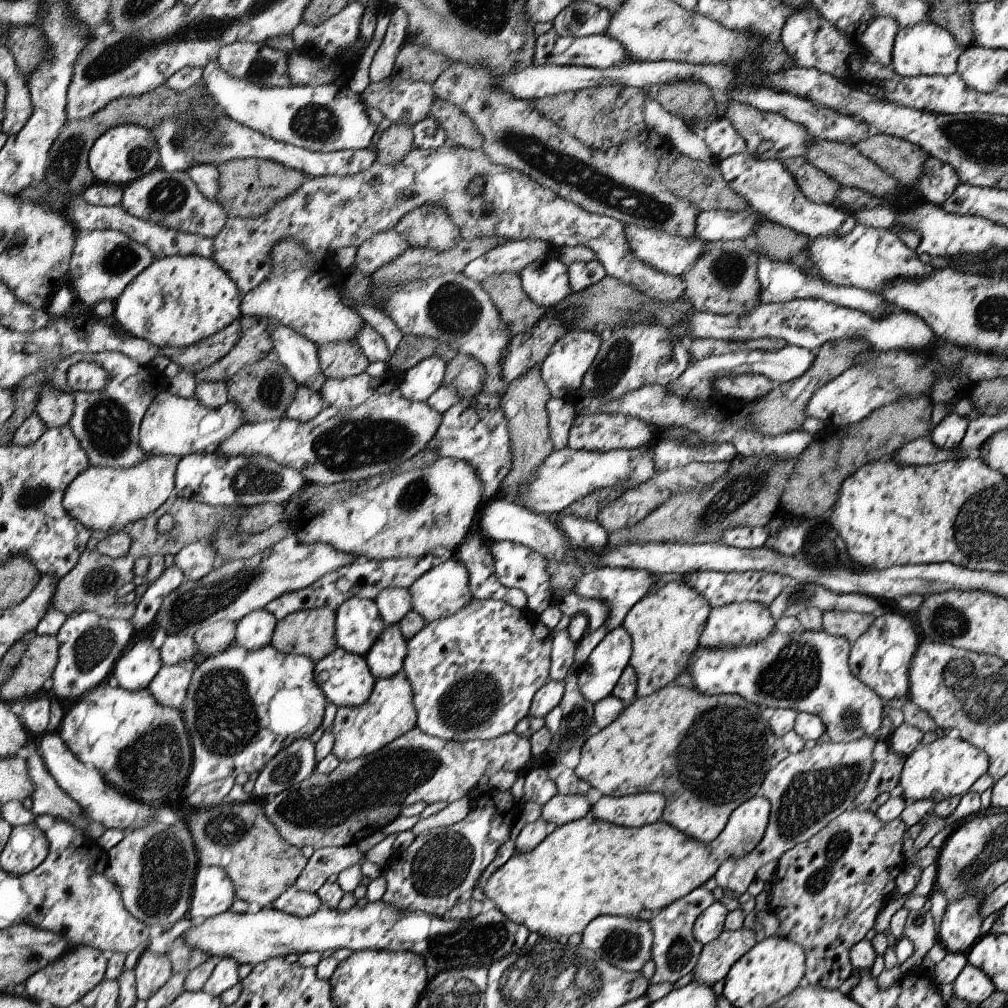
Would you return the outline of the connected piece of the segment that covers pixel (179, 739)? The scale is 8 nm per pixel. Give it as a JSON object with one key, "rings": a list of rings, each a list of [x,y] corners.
{"rings":[[[107,681],[87,692],[82,699],[75,700],[74,706],[63,716],[58,733],[64,744],[87,766],[99,769],[109,785],[122,793],[143,801],[144,804],[158,802],[166,798],[172,790],[182,786],[190,774],[192,747],[188,732],[184,728],[182,710],[160,704],[152,696],[150,689],[128,692],[128,689],[112,688]]]}

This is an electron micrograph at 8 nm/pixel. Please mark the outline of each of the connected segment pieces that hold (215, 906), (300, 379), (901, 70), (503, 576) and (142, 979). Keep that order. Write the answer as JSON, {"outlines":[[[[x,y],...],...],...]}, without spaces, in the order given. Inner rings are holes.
{"outlines":[[[[201,866],[196,876],[188,915],[206,919],[222,915],[229,911],[235,896],[235,884],[226,869]]],[[[282,324],[272,330],[270,338],[278,353],[278,361],[288,369],[298,385],[320,392],[326,378],[319,366],[318,345]]],[[[920,22],[912,28],[899,28],[892,49],[891,67],[903,77],[950,76],[957,72],[957,62],[965,48],[956,42],[947,28],[930,22]]],[[[506,540],[491,541],[490,552],[494,557],[496,576],[500,584],[523,590],[528,600],[528,609],[540,615],[552,605],[554,592],[552,592],[550,574],[548,574],[548,563],[541,554],[520,542]]],[[[146,948],[134,967],[137,998],[150,1000],[173,975],[170,959]]]]}

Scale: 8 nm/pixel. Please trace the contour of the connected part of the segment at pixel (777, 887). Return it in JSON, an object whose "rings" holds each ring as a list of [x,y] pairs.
{"rings":[[[848,809],[842,812],[840,816],[837,816],[826,828],[822,828],[816,836],[812,836],[808,842],[797,844],[785,852],[778,860],[777,868],[772,879],[772,886],[769,888],[772,895],[772,900],[769,902],[769,911],[776,915],[780,926],[778,926],[778,936],[787,938],[796,944],[799,944],[805,952],[805,976],[808,980],[808,984],[812,986],[838,989],[842,985],[842,982],[854,973],[853,966],[850,960],[850,951],[853,946],[856,946],[864,936],[874,928],[878,912],[887,904],[887,901],[893,898],[895,892],[896,878],[904,872],[906,867],[905,857],[903,856],[903,840],[904,832],[906,832],[906,824],[900,817],[896,820],[888,822],[882,822],[876,813],[872,813],[869,810]]]}

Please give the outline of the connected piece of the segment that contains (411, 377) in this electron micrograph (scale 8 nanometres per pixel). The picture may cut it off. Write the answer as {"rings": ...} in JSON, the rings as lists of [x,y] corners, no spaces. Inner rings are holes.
{"rings":[[[449,352],[445,356],[437,354],[407,370],[399,386],[402,396],[408,400],[427,401],[443,384],[448,355]]]}

